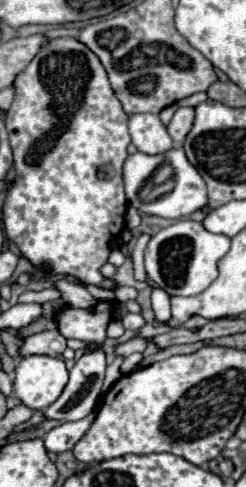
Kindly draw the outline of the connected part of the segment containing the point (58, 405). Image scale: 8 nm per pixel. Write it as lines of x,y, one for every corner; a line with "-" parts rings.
95,350
83,358
79,358
69,372
69,384
65,386
63,394
47,406
43,412
49,420
81,420
85,418
97,404
101,394
103,378
95,378

